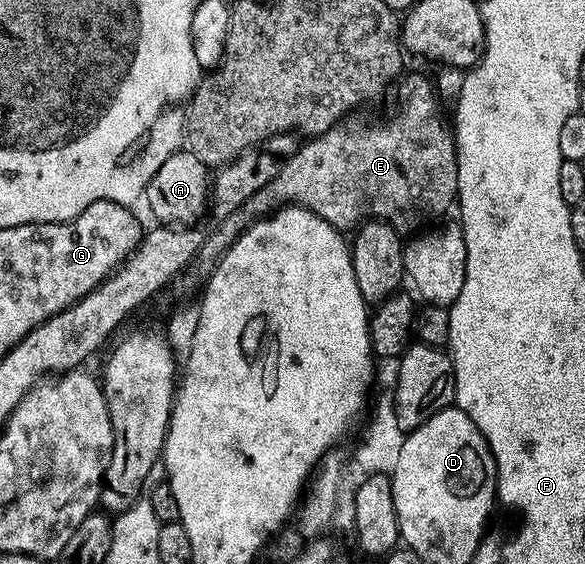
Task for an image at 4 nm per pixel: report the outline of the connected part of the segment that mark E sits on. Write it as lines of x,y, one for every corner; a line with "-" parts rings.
406,72
396,82
397,106
390,117
377,121
374,125
364,125
361,121
345,119
332,125
326,133
317,137
309,137
306,145
298,144
293,152
286,156
281,164
279,175
267,183
247,203
243,203
226,217
216,222
217,227
205,236
205,241
199,247
193,258
191,271
186,271
177,278
176,288
189,293
192,289
200,290
203,279
208,279
215,271
223,255
239,239
244,229
248,229
254,221
287,205
301,205
309,209
319,219
331,223
338,231
353,231
370,219
384,221
396,233
413,235
424,230
436,217
441,217
450,208
454,208
457,200
457,147
454,134
445,126
441,118
441,105
437,102
437,93
433,85
421,73

